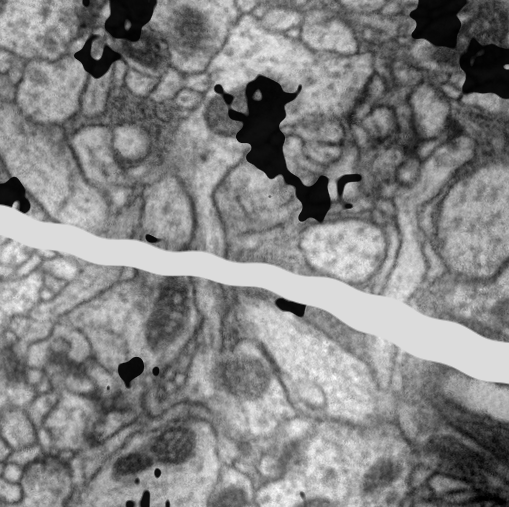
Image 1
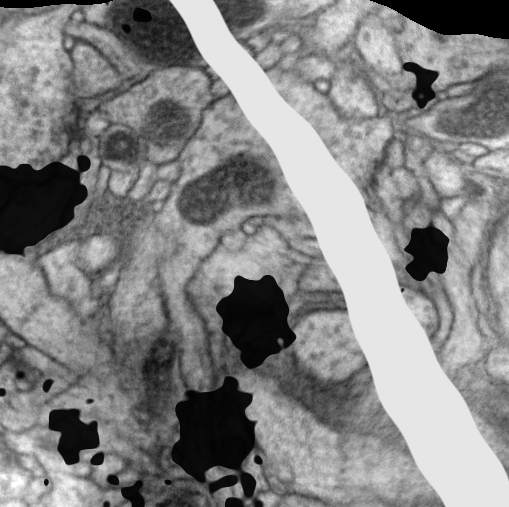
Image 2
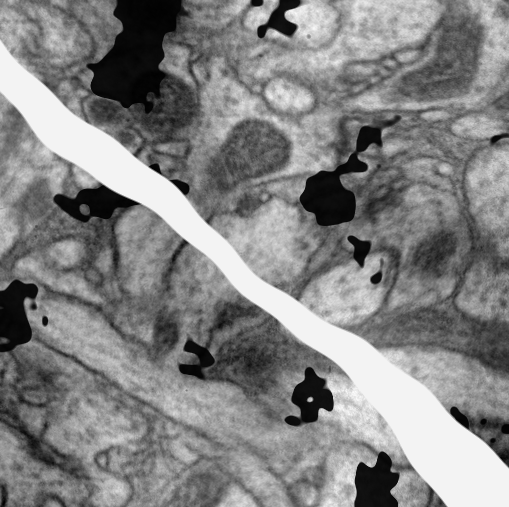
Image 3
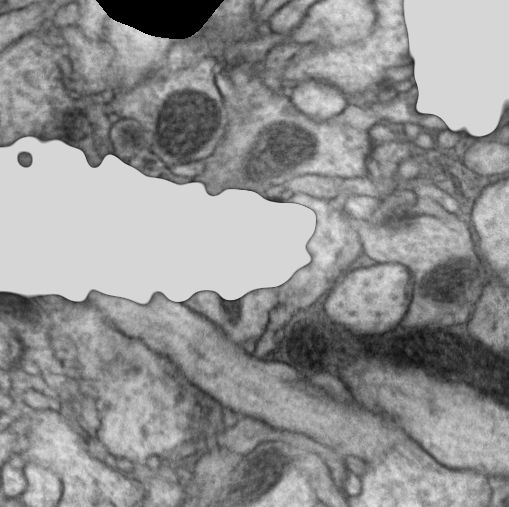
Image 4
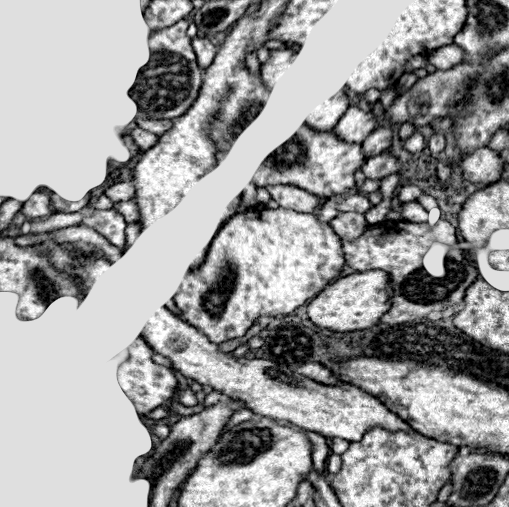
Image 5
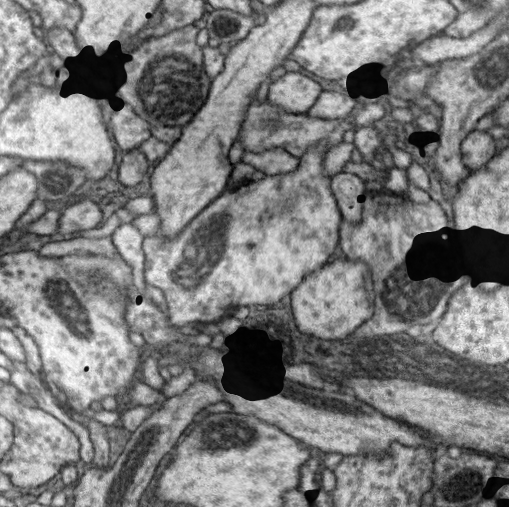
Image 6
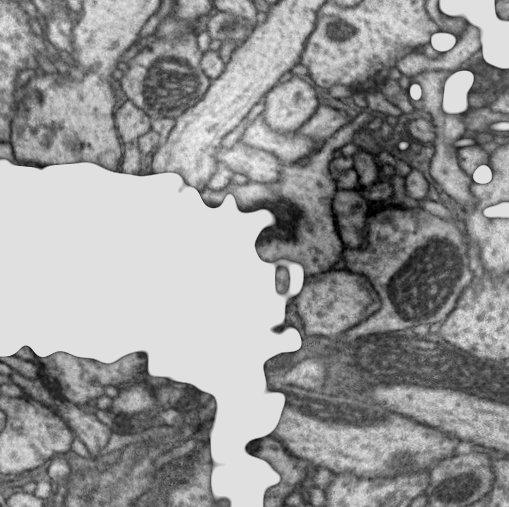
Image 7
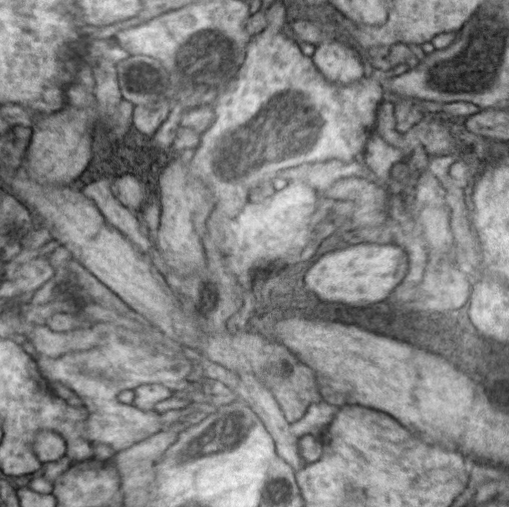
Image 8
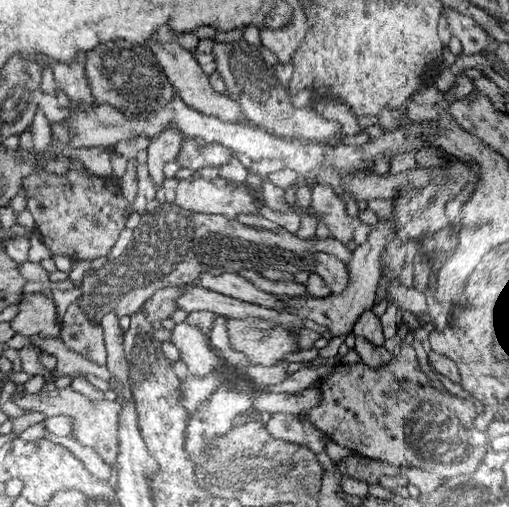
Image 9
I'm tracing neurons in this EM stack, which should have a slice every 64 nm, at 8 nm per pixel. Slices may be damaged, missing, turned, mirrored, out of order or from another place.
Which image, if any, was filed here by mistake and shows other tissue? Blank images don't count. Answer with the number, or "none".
9

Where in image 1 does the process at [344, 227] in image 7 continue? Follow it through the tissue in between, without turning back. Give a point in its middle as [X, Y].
[322, 155]

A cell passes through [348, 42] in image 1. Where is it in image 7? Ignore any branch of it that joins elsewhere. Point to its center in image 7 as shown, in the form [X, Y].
[288, 105]

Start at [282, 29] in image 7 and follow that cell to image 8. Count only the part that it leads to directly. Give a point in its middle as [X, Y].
[184, 206]

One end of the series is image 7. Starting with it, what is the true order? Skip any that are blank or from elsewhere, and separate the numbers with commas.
7, 6, 5, 4, 3, 8, 2, 1

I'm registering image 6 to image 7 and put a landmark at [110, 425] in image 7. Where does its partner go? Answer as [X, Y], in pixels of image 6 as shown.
[113, 424]

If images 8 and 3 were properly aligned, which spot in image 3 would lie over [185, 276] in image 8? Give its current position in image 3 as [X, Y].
[140, 321]

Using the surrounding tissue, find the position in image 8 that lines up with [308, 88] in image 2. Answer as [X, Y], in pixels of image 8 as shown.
[295, 51]

